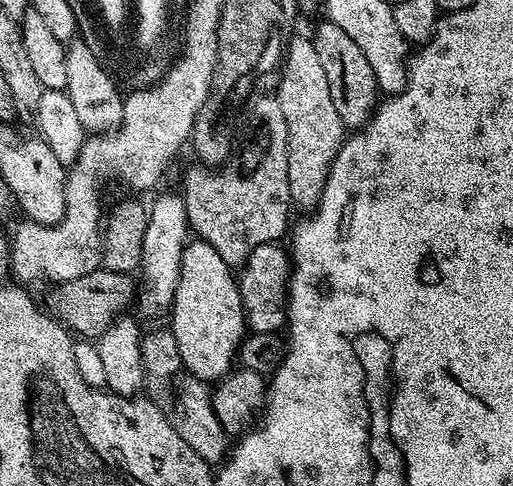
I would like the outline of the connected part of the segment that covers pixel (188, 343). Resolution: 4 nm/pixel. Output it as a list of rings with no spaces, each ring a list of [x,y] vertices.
[[[192,240],[181,252],[181,278],[174,293],[171,318],[170,329],[178,344],[180,365],[191,377],[215,384],[233,369],[237,361],[237,350],[246,337],[246,311],[233,267],[228,266],[226,260],[222,260],[222,256],[218,256],[218,252],[210,248],[210,244]]]

